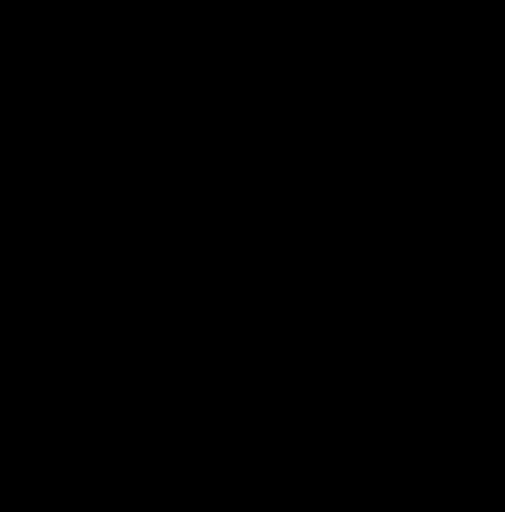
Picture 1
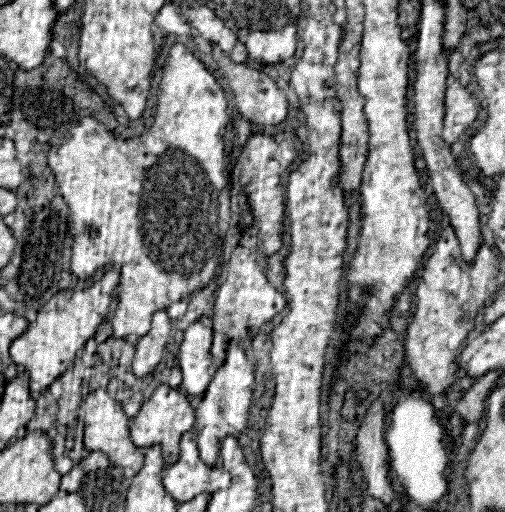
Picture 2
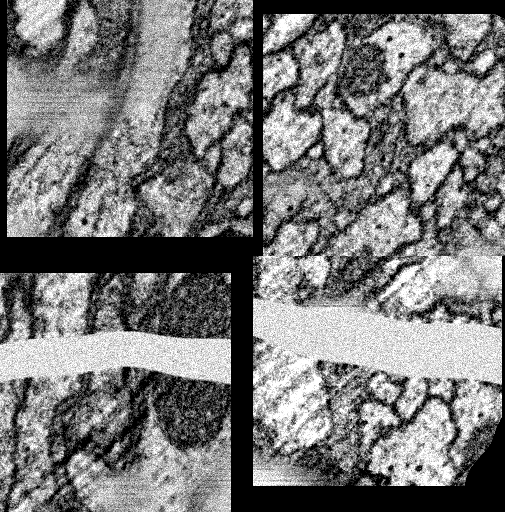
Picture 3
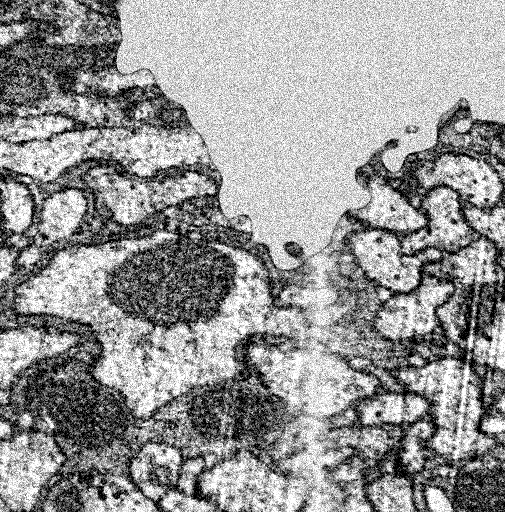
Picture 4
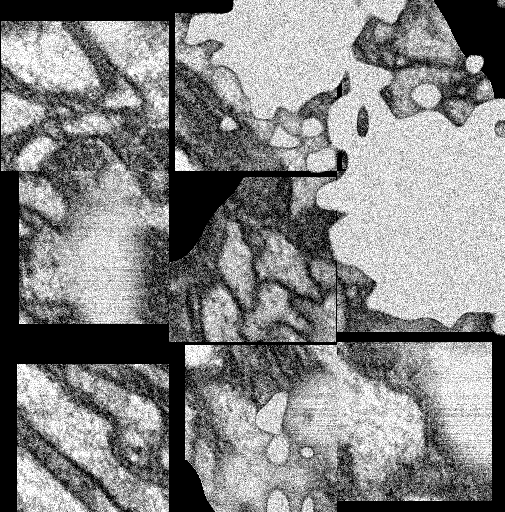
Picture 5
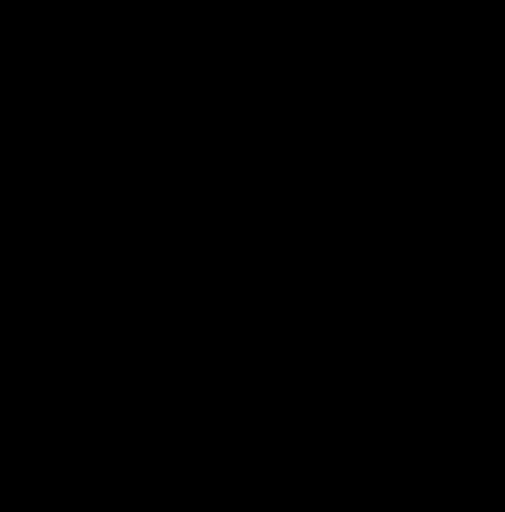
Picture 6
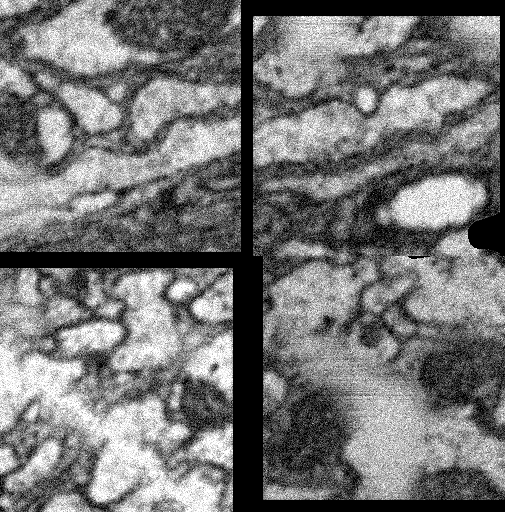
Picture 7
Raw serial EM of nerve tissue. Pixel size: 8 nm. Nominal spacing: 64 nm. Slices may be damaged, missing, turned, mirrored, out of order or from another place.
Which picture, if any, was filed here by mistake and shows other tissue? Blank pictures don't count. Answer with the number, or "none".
none

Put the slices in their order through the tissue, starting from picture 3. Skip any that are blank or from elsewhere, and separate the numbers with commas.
3, 2, 5, 4, 7

